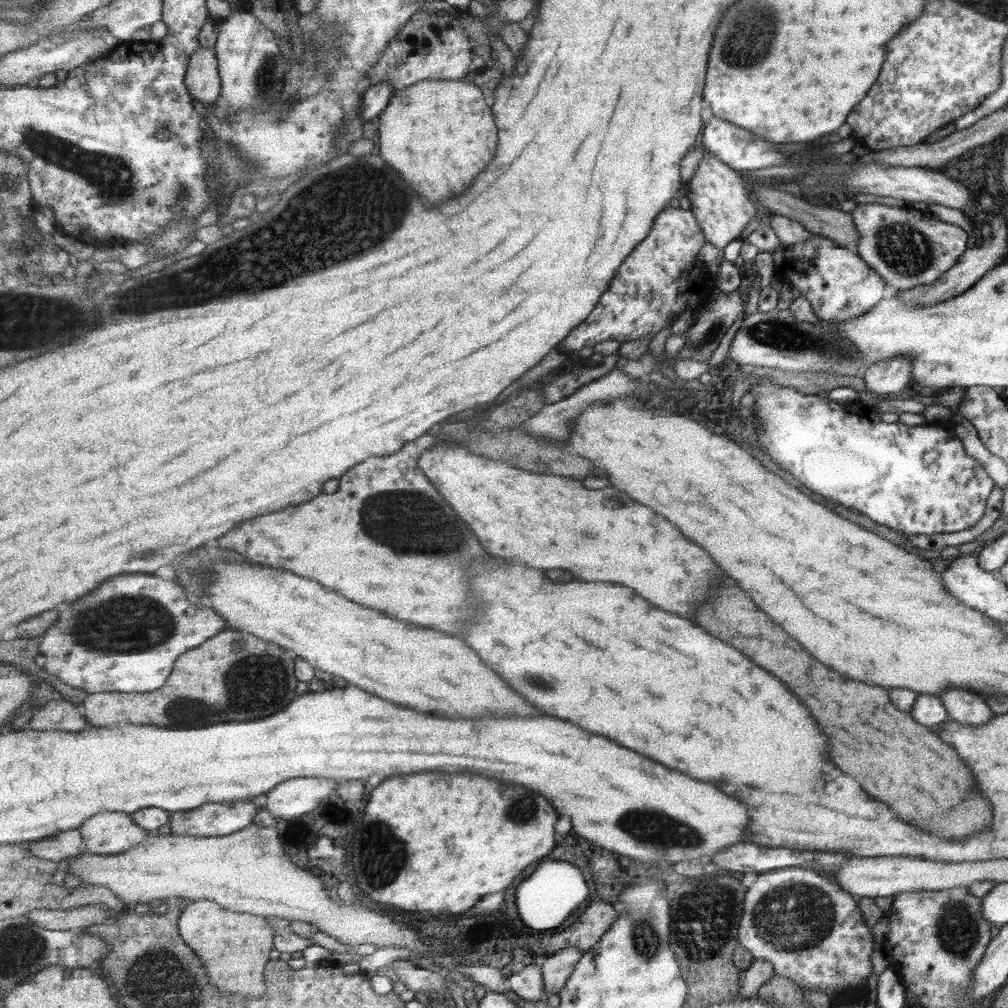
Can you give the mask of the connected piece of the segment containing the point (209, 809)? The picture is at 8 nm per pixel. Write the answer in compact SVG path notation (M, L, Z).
M255 797L207 803L194 811L173 813L171 830L187 836L227 836L252 825L259 809Z

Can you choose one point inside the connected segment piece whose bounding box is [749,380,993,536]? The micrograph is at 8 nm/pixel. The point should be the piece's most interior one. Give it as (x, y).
(917, 479)

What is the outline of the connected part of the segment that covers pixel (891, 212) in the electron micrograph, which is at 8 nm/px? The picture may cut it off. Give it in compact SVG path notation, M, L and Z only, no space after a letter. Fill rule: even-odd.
M859 203L849 214L859 233L854 251L884 280L889 291L904 291L915 285L935 282L966 252L967 236L961 227L937 222L929 214L923 214L923 211L910 205L891 207L879 203Z

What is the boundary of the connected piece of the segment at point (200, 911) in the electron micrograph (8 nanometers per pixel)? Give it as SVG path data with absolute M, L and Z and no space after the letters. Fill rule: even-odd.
M201 900L187 905L178 922L183 940L199 952L203 962L207 964L207 972L211 972L213 984L224 993L241 993L249 997L259 998L268 989L266 985L266 966L273 960L276 930L271 927L270 920L263 916L231 912L214 900ZM187 916L185 924L193 924L187 928L181 924L181 918Z

